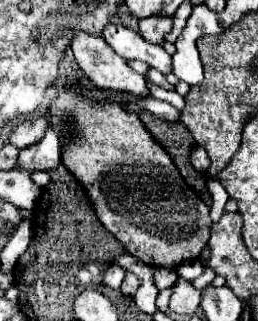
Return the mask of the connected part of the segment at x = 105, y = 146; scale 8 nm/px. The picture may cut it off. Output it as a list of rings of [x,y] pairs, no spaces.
[[[70,75],[70,90],[64,90],[58,94],[58,98],[50,106],[50,124],[56,126],[60,118],[66,118],[76,128],[76,134],[66,148],[66,160],[62,162],[74,178],[82,184],[88,200],[94,204],[96,216],[102,222],[102,226],[112,232],[124,248],[138,256],[146,264],[154,264],[156,268],[174,268],[184,260],[192,260],[200,256],[200,250],[208,244],[210,238],[210,208],[196,196],[196,192],[184,182],[180,176],[176,164],[172,162],[170,154],[152,138],[152,134],[146,130],[146,126],[140,122],[138,116],[126,112],[124,108],[118,108],[118,104],[108,102],[94,104],[80,93],[81,85],[88,80]]]

